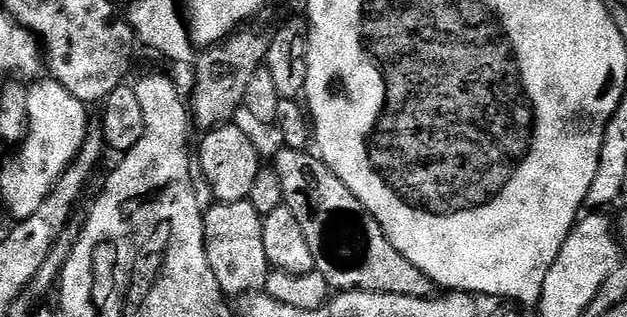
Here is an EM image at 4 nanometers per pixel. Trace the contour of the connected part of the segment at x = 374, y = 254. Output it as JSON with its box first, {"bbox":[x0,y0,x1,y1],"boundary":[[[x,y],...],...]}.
{"bbox":[274,149,434,299],"boundary":[[[280,149],[276,155],[274,170],[278,181],[282,183],[284,206],[290,209],[290,213],[294,213],[298,225],[302,225],[302,237],[306,237],[306,245],[310,245],[310,253],[314,253],[316,272],[326,277],[328,287],[337,292],[373,291],[402,294],[418,299],[429,298],[434,291],[431,277],[419,271],[410,261],[406,261],[406,257],[402,257],[402,253],[394,249],[382,225],[364,208],[362,201],[358,201],[358,197],[354,197],[354,193],[350,193],[350,189],[346,189],[344,182],[324,162],[318,161],[315,154],[312,154],[313,156],[308,154],[307,150]]]}

